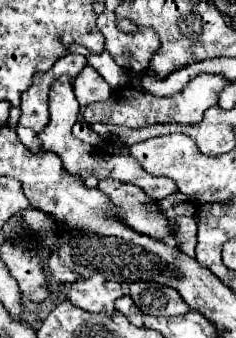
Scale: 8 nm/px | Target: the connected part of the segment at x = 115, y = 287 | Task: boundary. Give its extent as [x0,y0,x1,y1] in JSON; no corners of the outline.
[65,274,123,316]

